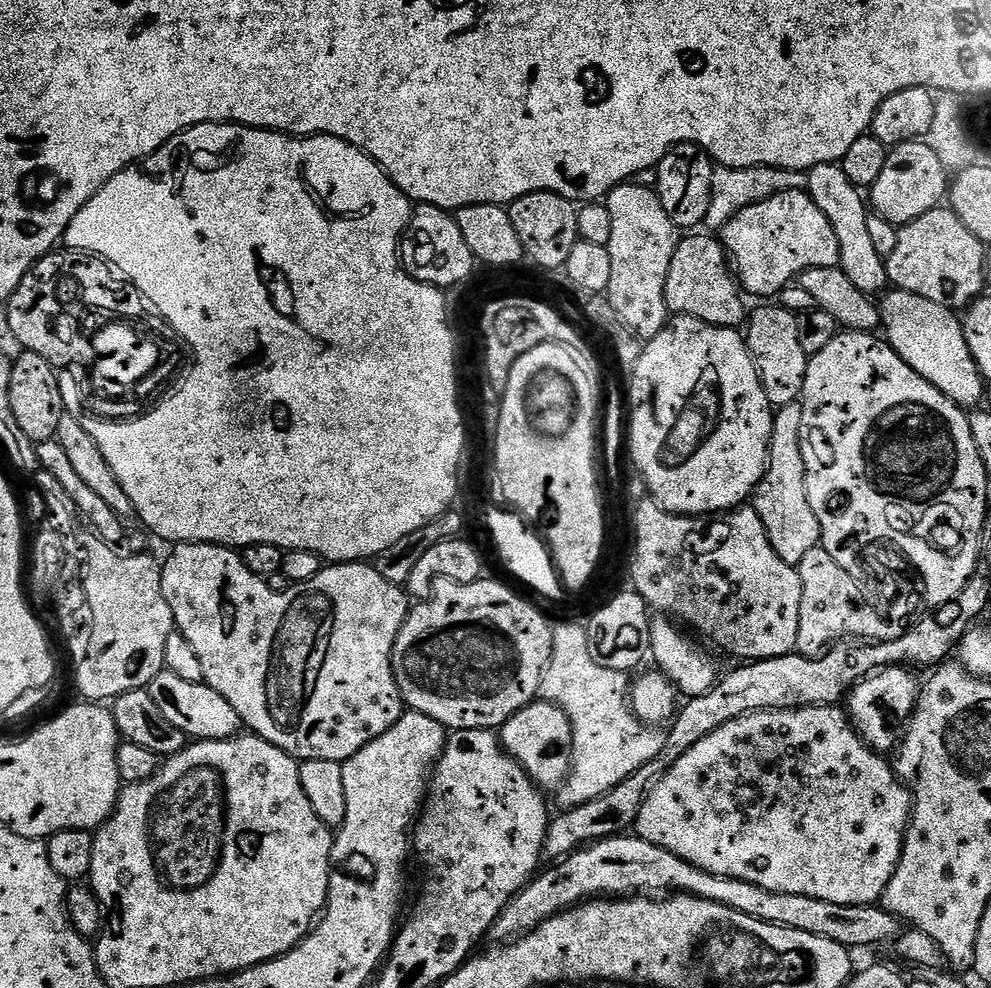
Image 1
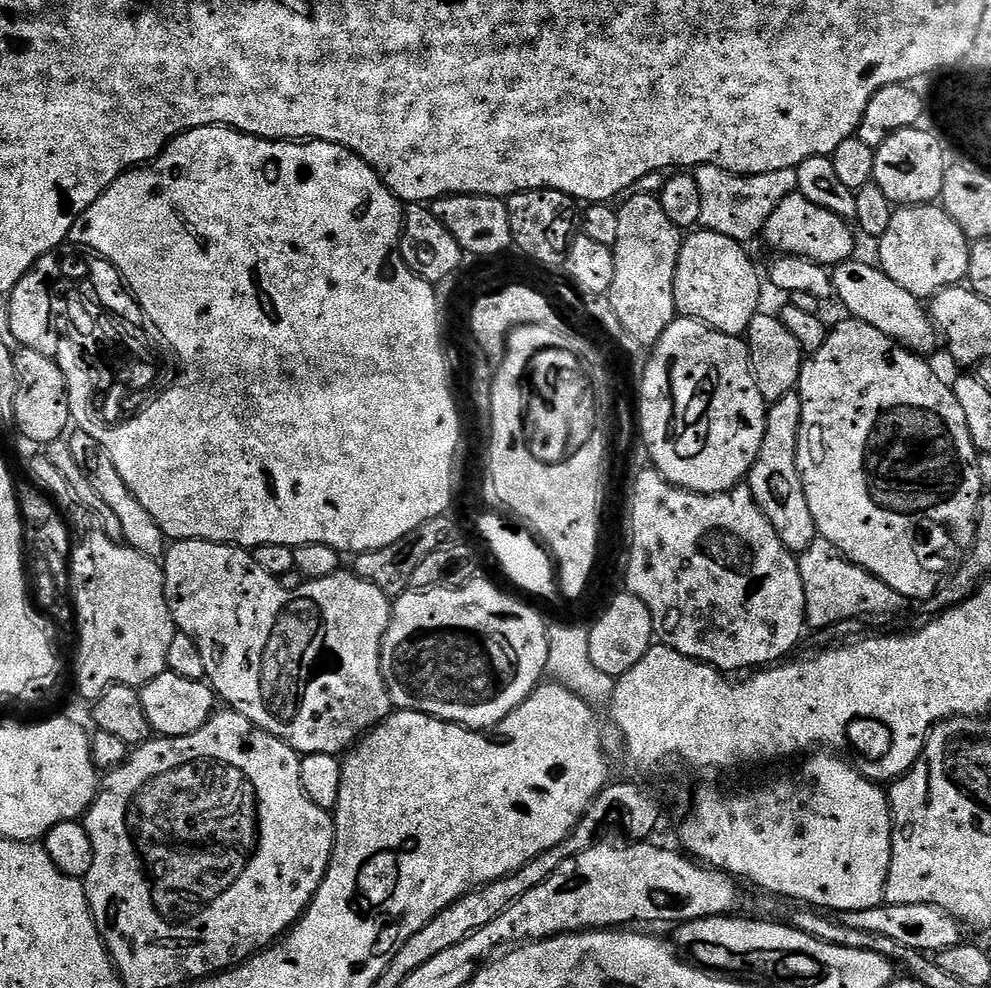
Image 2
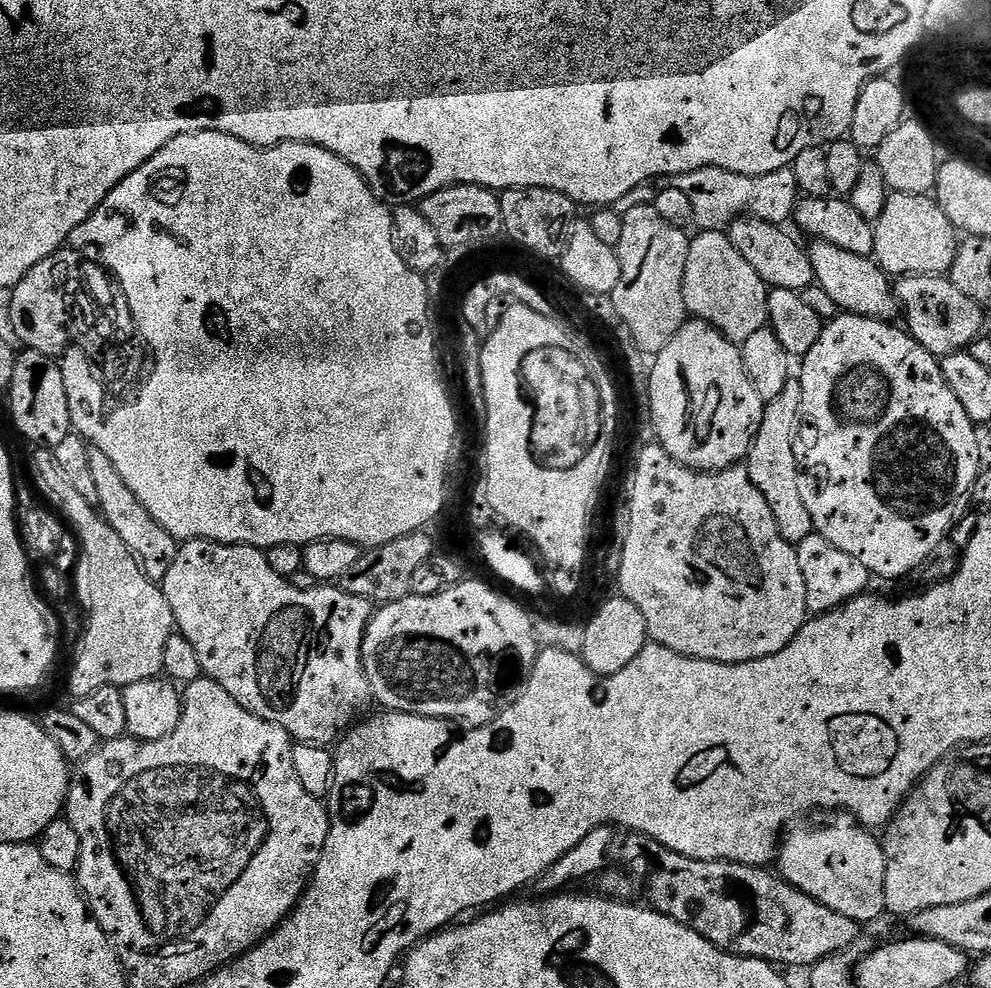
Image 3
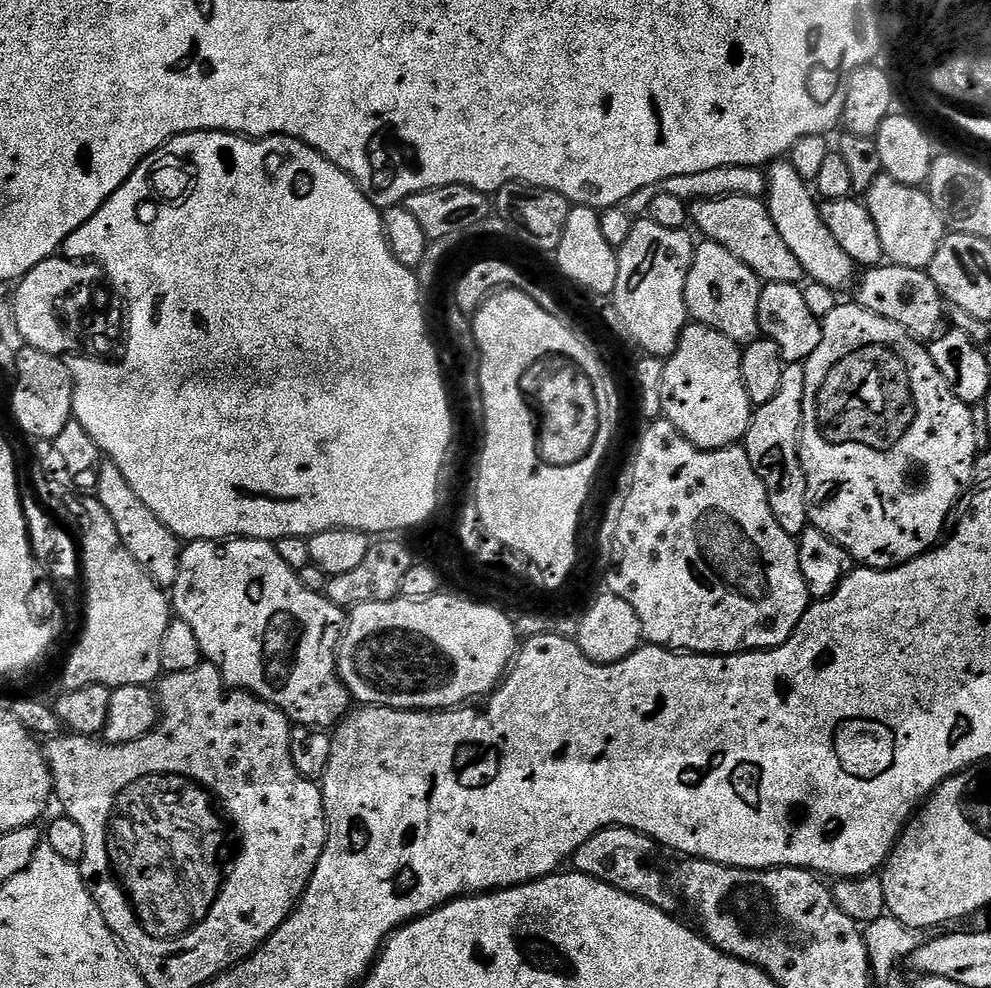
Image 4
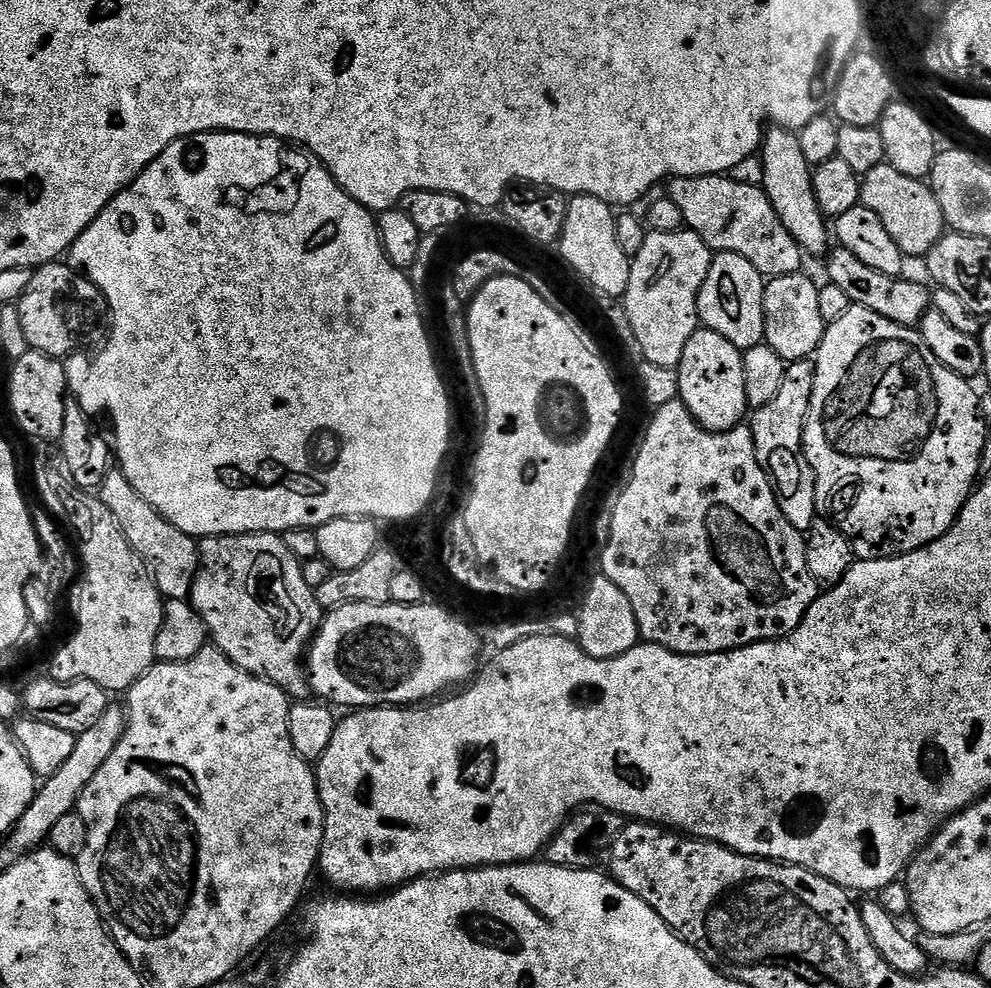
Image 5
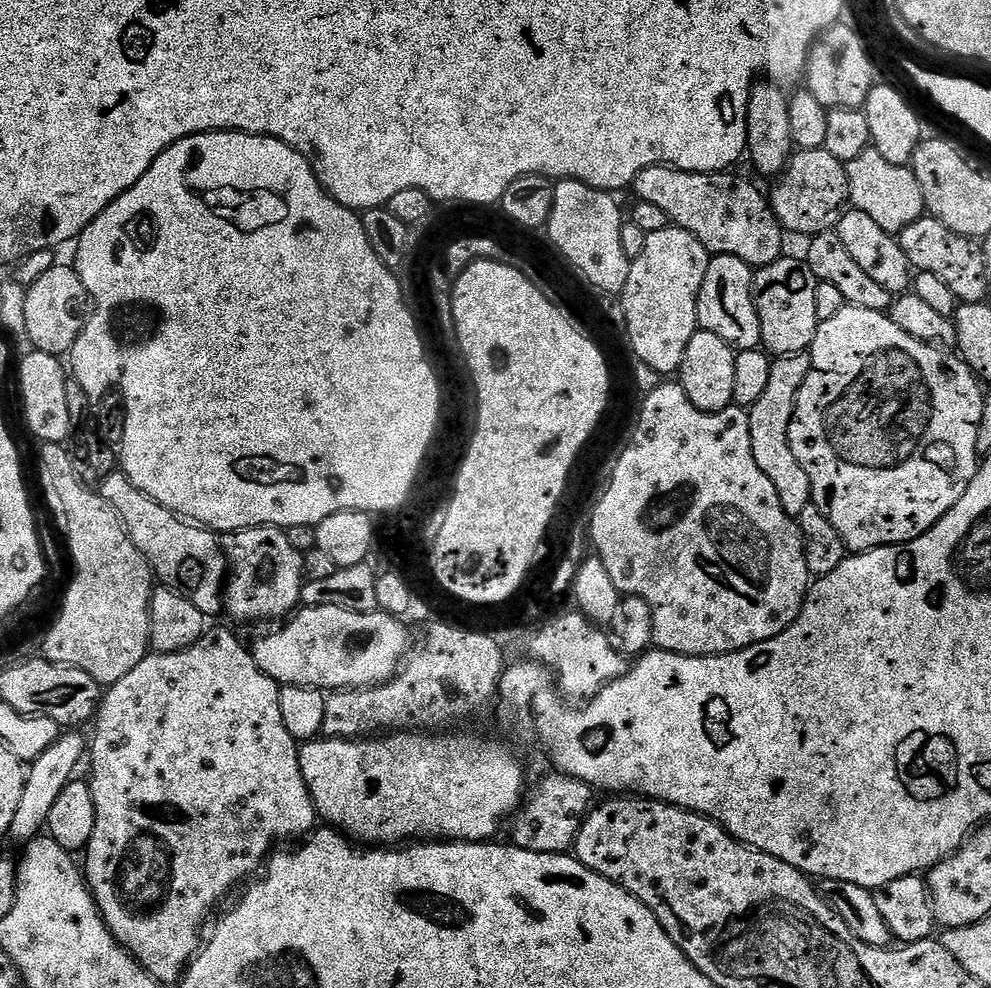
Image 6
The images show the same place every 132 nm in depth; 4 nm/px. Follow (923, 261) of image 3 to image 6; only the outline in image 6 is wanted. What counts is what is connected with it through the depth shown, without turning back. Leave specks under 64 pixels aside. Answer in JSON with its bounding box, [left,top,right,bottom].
[846,146,925,234]

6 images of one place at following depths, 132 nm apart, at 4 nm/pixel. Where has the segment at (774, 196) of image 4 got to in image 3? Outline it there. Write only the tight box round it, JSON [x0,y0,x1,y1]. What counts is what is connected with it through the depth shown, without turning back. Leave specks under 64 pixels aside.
[807,240,894,317]

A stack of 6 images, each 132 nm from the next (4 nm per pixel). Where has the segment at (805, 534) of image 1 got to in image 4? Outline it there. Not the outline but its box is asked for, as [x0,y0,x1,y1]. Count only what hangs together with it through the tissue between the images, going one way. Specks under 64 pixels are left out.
[742,363,809,538]

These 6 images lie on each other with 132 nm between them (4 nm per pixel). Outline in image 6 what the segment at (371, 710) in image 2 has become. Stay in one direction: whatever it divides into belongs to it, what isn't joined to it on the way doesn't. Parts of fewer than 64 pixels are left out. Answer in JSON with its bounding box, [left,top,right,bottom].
[222,526,306,624]

